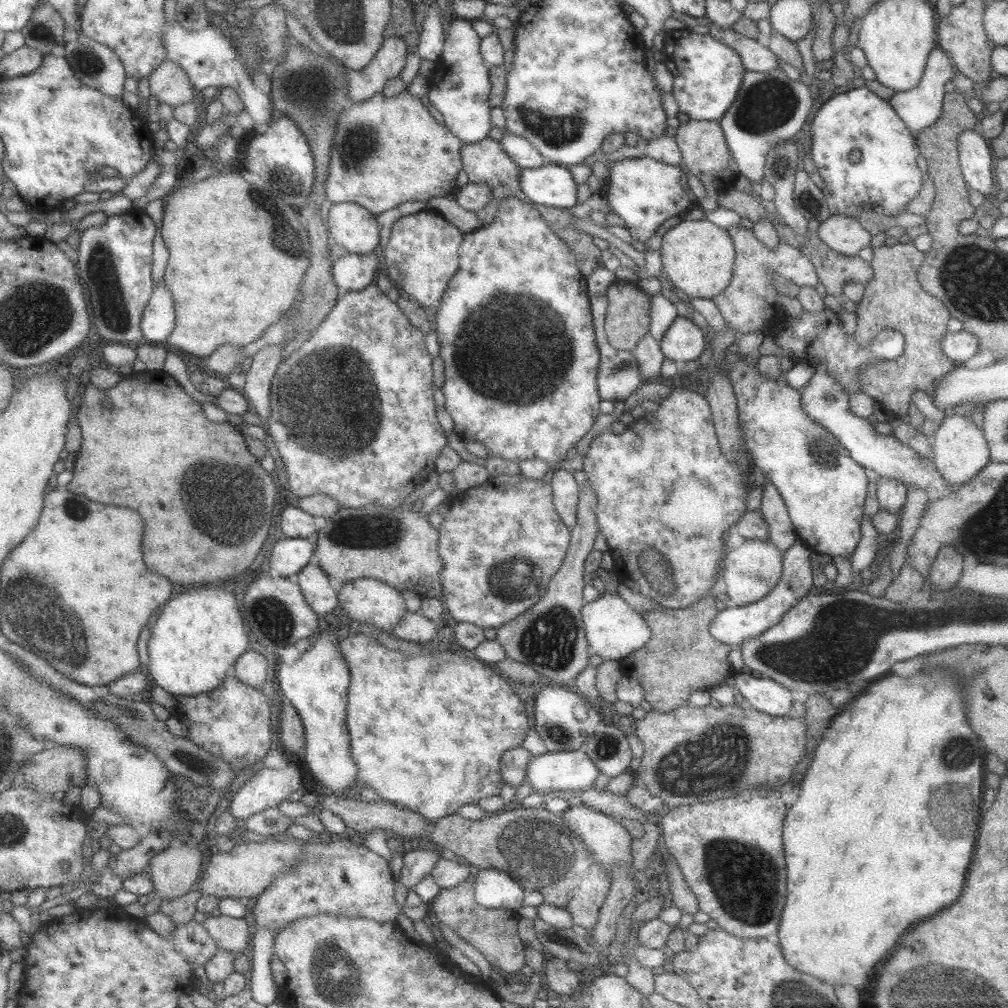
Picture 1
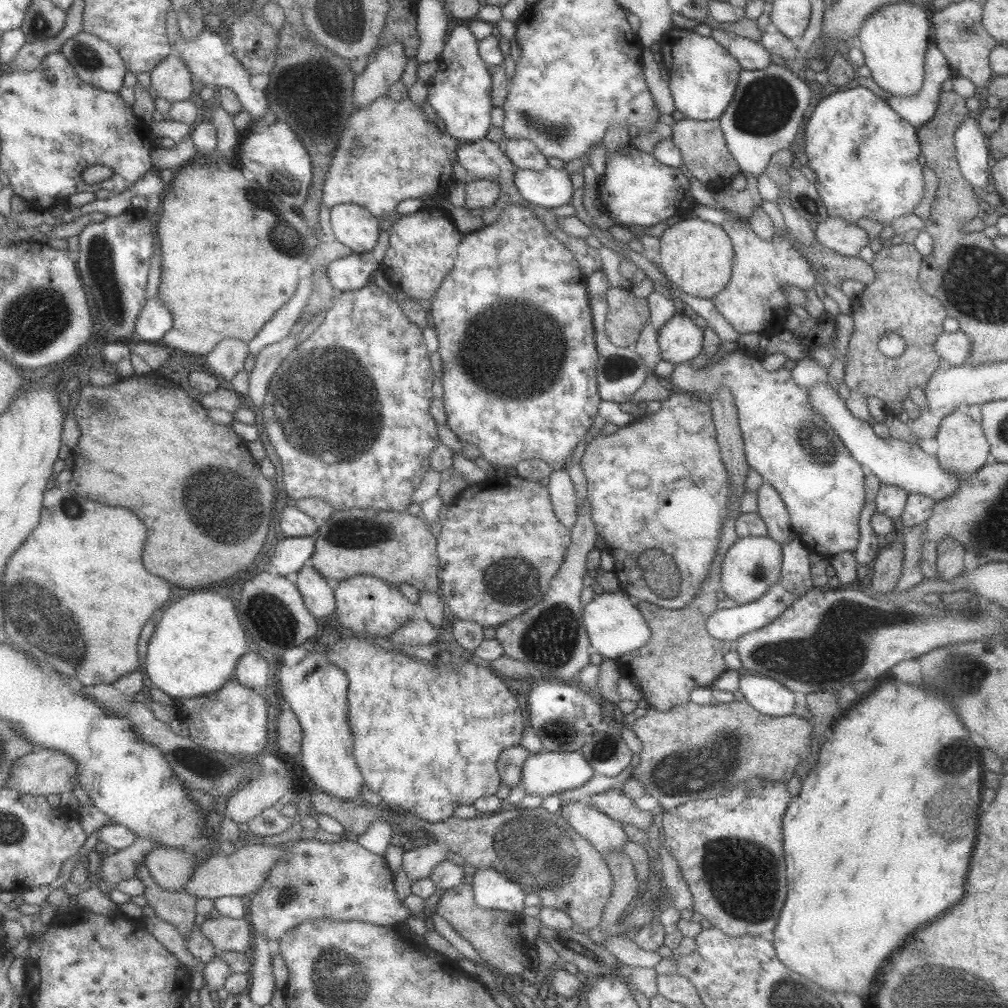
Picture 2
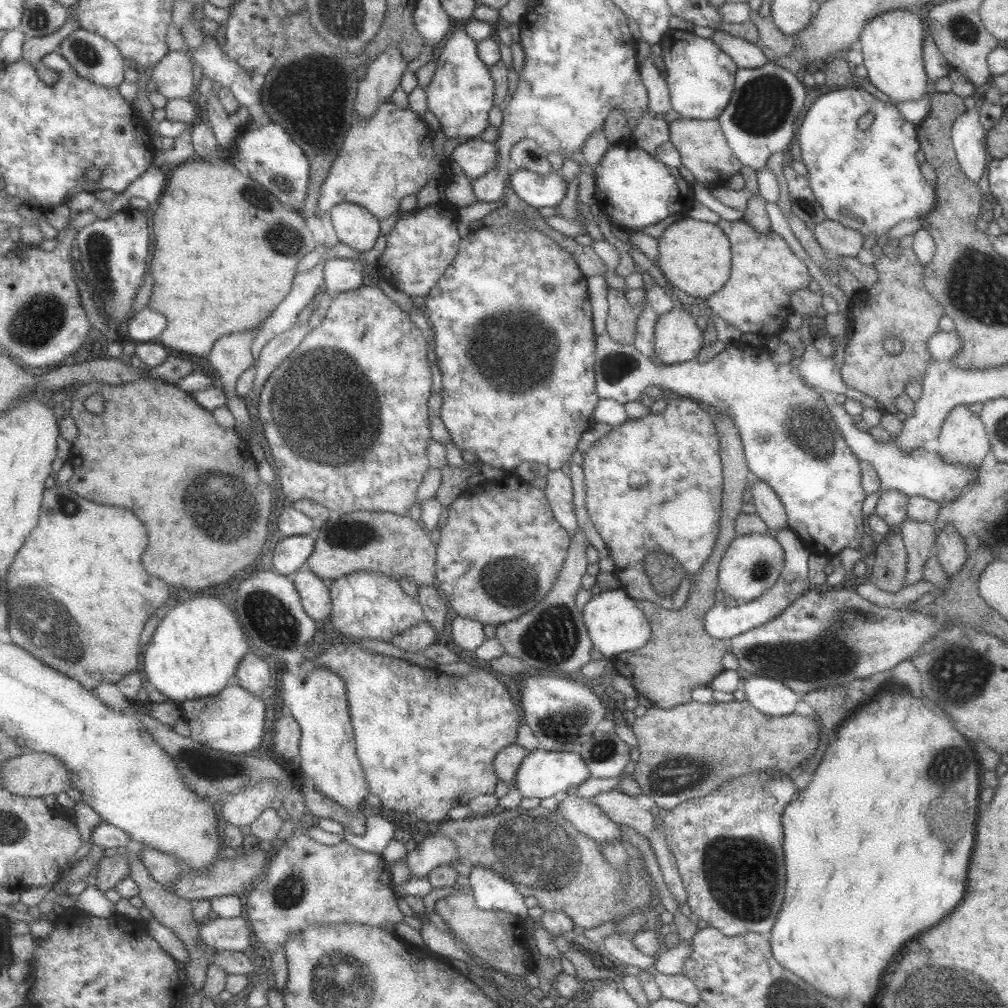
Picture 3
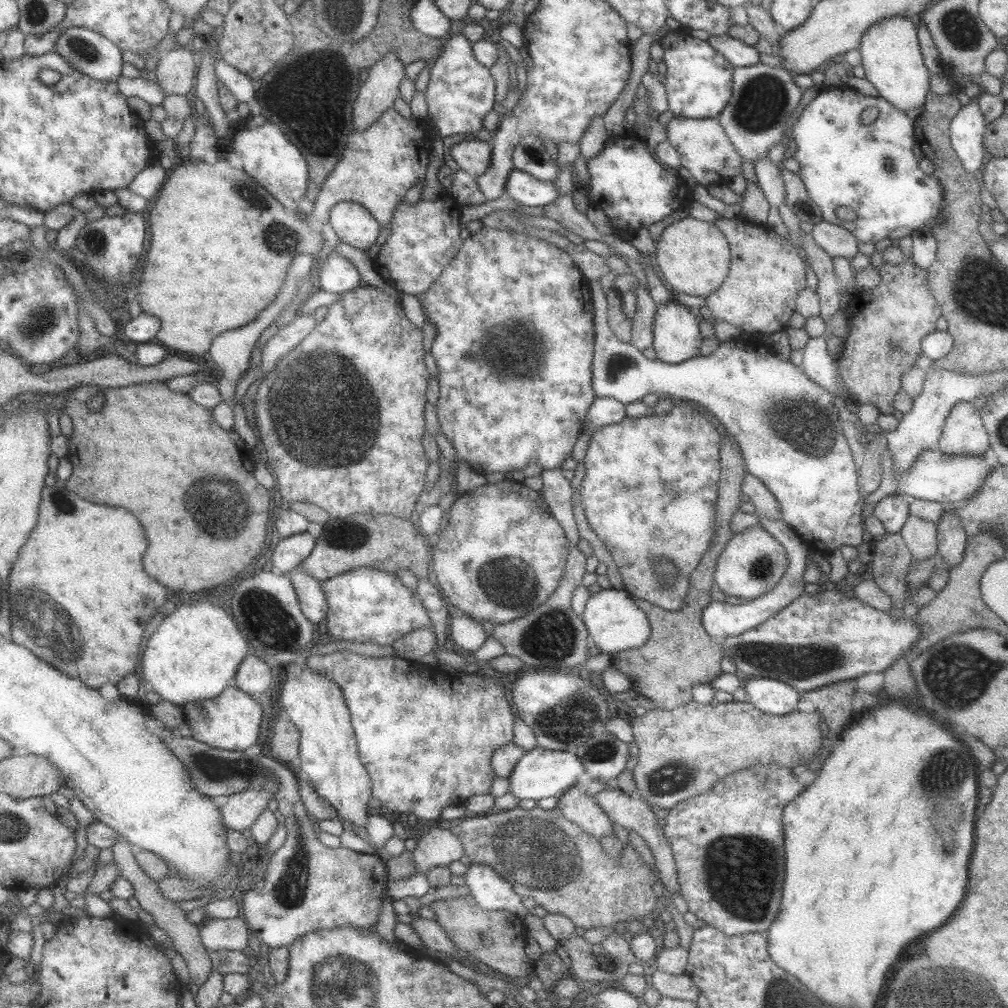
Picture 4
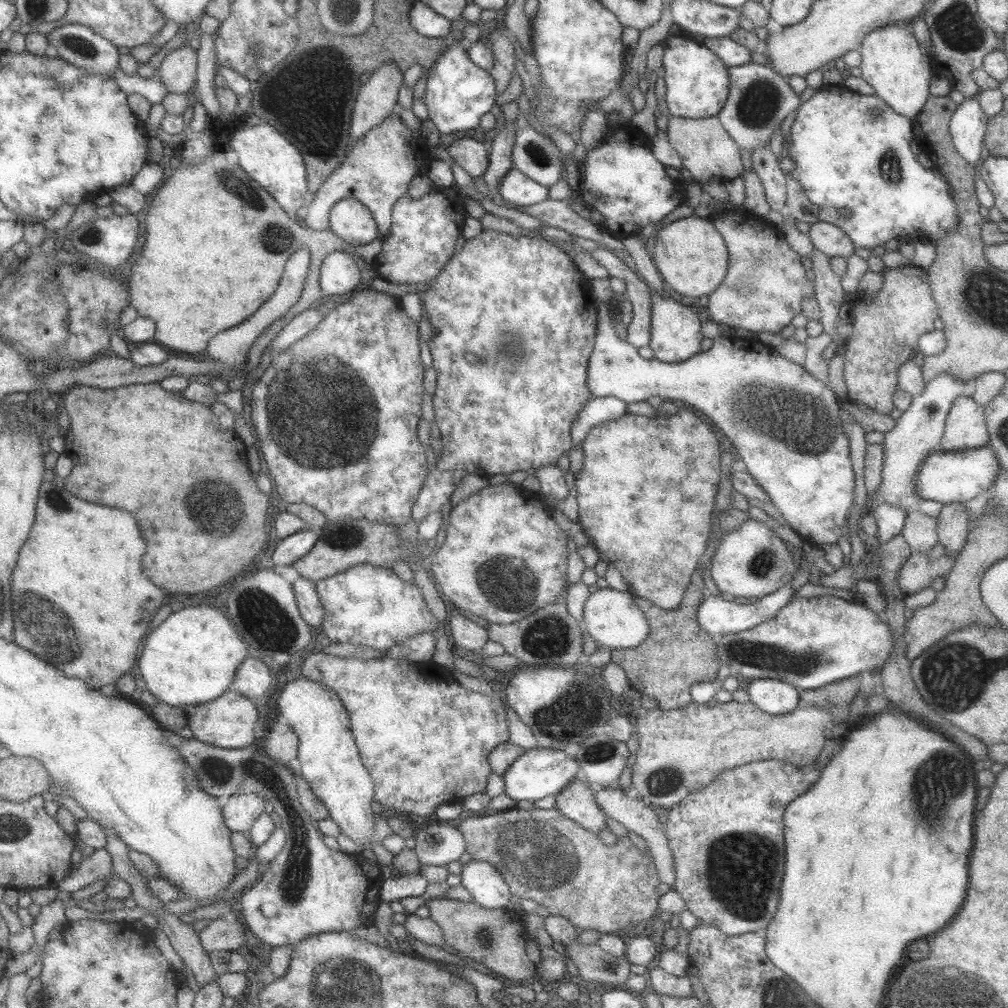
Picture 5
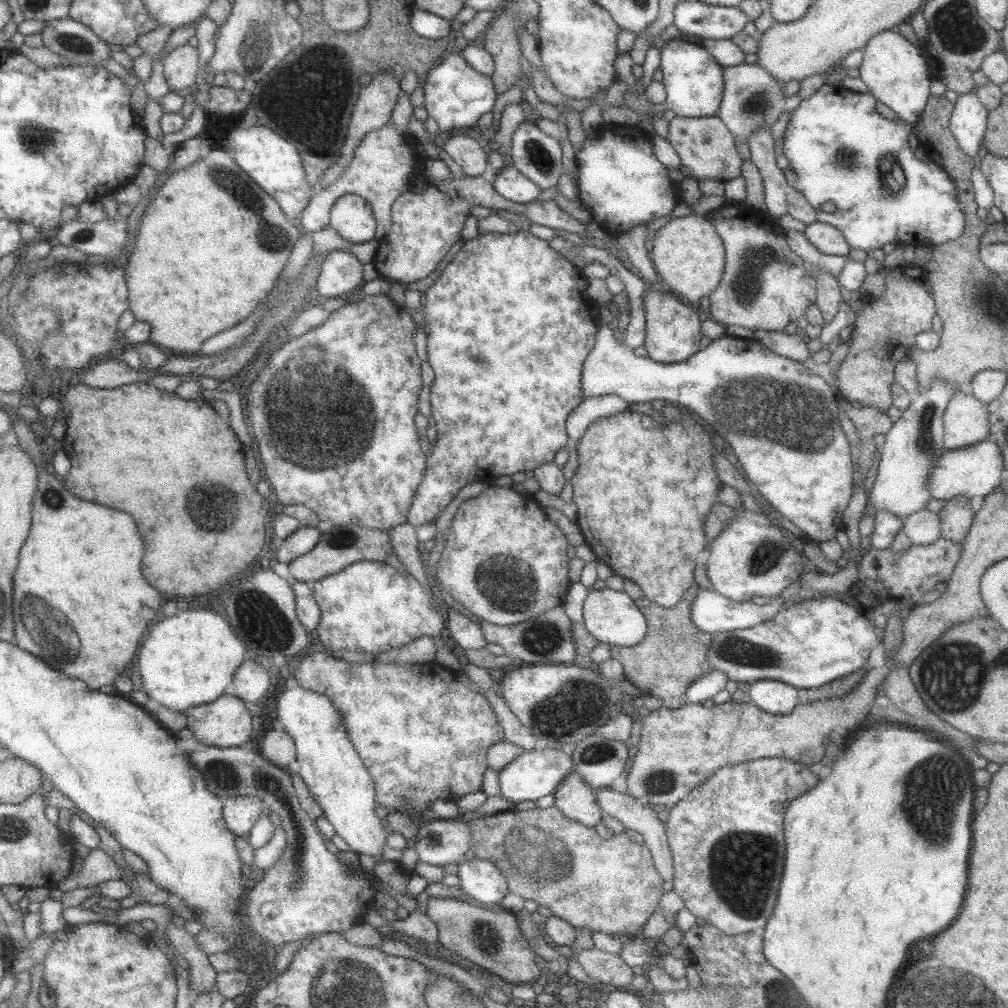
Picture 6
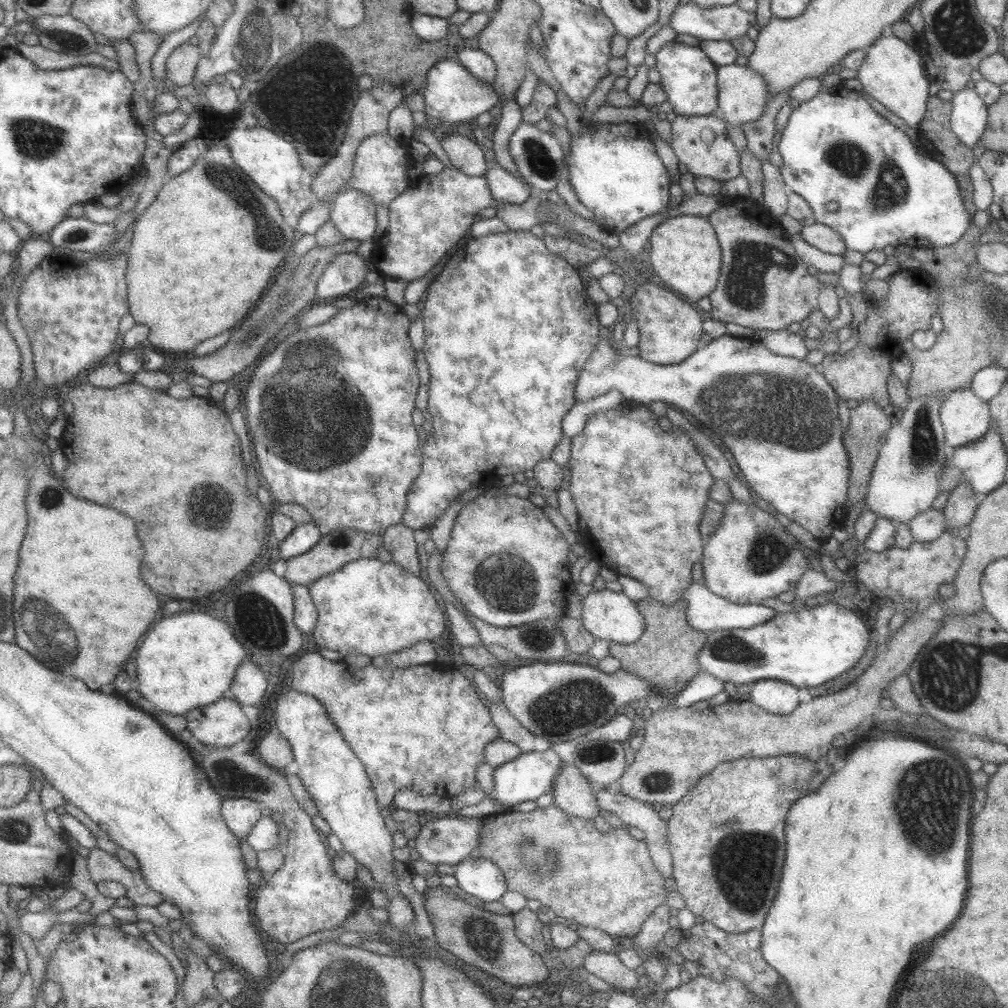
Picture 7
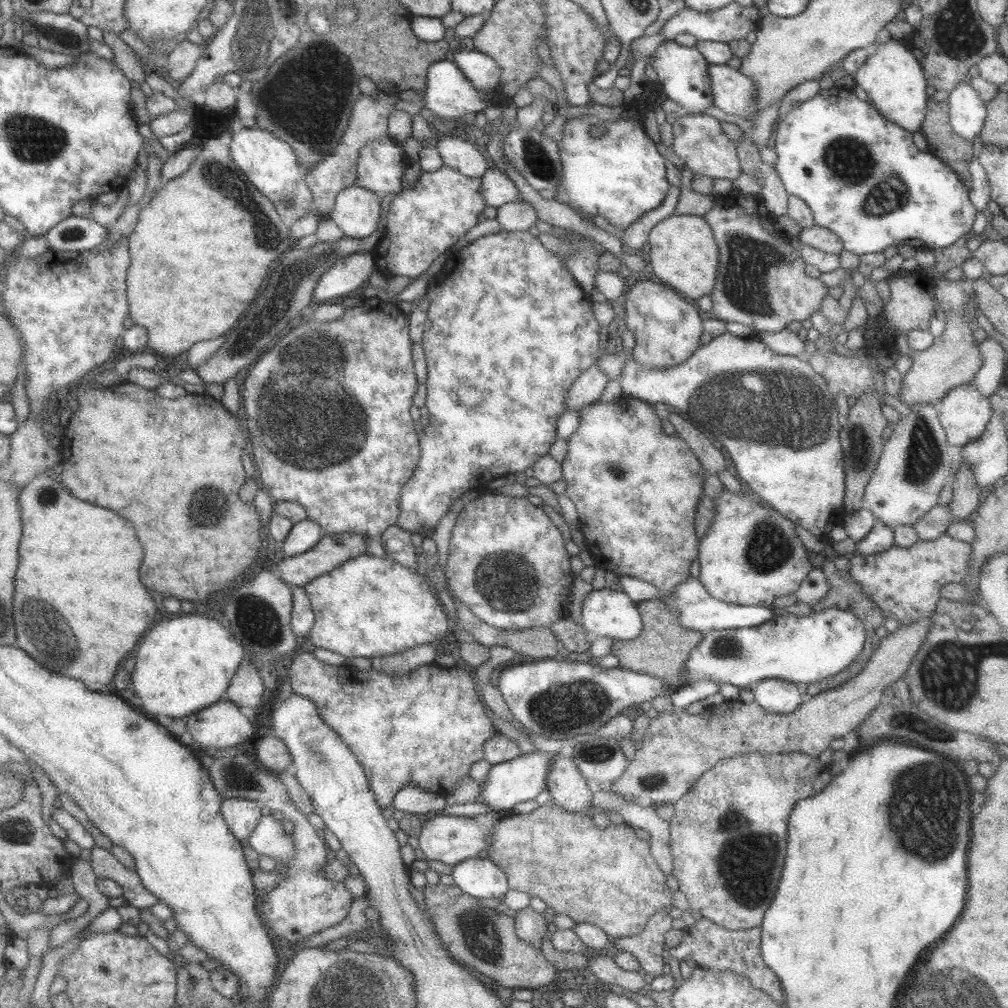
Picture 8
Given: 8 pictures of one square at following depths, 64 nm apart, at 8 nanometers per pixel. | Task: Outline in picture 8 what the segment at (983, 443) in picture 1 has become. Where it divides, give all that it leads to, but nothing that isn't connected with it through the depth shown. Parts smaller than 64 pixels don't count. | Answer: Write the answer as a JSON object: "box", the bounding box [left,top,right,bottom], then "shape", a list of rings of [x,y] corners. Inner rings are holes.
{"box":[935,382,994,450],"shape":[[[976,382],[952,388],[935,407],[939,421],[947,434],[947,441],[955,450],[978,438],[994,413],[991,400],[981,393],[981,387]]]}

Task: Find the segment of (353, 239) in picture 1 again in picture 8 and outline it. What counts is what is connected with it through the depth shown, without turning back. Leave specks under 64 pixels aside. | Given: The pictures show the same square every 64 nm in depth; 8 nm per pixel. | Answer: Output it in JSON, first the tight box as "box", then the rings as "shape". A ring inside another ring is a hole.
{"box":[329,184,382,237],"shape":[[[358,184],[339,194],[336,211],[329,216],[348,236],[371,237],[382,224],[382,198],[373,190]]]}

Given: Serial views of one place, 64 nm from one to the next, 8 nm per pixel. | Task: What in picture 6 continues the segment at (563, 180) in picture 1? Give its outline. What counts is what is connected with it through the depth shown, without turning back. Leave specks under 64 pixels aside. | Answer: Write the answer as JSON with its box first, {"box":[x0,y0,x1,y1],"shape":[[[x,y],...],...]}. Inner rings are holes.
{"box":[495,166,543,208],"shape":[[[508,166],[495,175],[495,187],[506,199],[512,200],[518,208],[528,203],[538,201],[543,188],[528,178],[518,167]]]}

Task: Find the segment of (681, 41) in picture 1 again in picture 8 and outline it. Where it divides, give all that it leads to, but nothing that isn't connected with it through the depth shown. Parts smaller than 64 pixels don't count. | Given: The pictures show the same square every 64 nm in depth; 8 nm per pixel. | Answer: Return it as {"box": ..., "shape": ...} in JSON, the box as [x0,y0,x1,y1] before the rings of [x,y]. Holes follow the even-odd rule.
{"box":[646,41,714,114],"shape":[[[664,41],[646,60],[658,73],[657,84],[664,95],[682,106],[688,114],[704,113],[714,104],[710,75],[708,75],[710,63],[695,46],[686,47],[676,41]]]}

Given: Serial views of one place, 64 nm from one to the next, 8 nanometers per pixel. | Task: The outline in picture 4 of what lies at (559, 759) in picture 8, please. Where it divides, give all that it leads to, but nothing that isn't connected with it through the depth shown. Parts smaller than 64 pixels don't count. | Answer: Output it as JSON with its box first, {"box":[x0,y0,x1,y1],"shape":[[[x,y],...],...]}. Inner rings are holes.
{"box":[557,782,614,838],"shape":[[[585,782],[572,787],[560,797],[557,808],[562,810],[566,818],[572,819],[584,831],[596,838],[614,835],[612,820],[586,789]]]}

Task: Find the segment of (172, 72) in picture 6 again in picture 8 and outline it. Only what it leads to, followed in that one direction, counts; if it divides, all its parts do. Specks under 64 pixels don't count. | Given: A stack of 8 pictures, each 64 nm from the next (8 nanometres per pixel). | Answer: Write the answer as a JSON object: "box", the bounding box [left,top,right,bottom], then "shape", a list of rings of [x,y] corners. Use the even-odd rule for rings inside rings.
{"box":[167,39,205,83],"shape":[[[184,39],[168,56],[167,67],[176,83],[186,82],[205,55],[205,44],[196,44],[192,40]]]}

